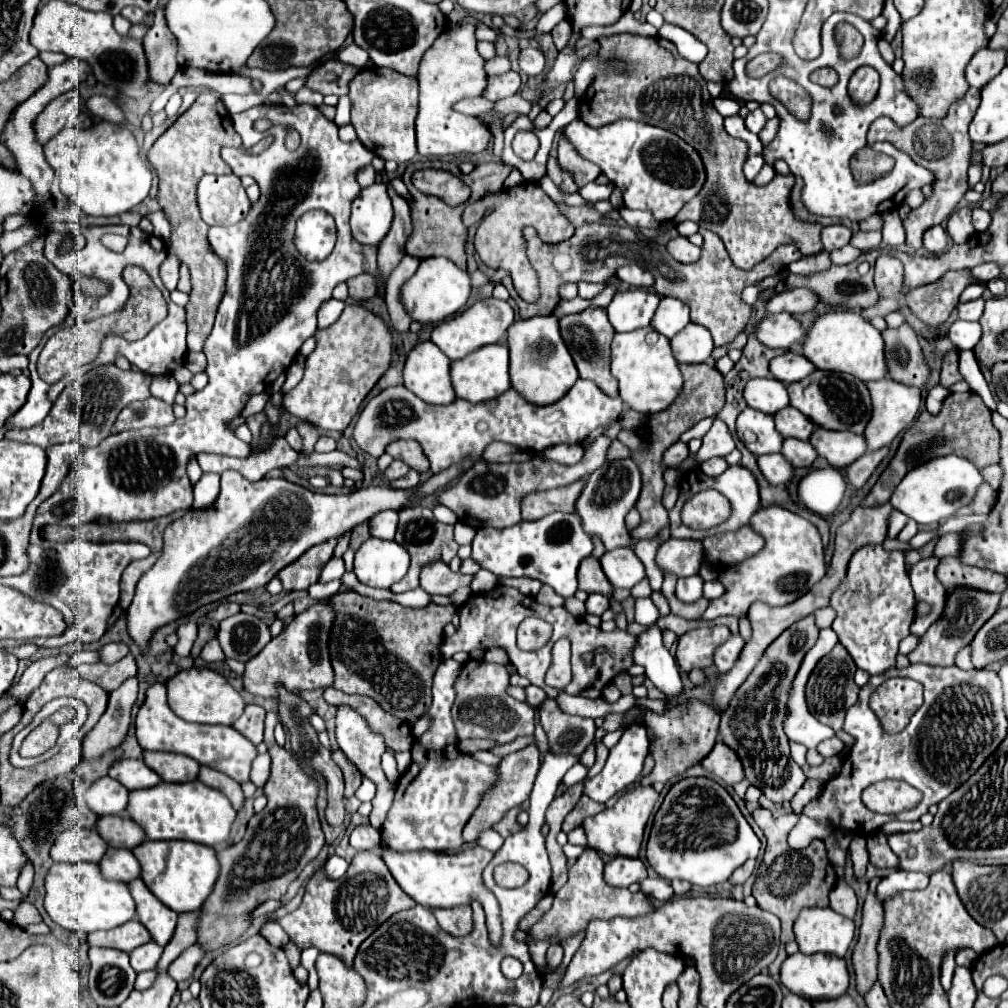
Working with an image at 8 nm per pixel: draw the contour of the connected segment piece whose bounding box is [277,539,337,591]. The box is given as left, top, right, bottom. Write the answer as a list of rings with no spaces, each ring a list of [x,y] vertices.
[[[329,539],[321,545],[315,545],[309,551],[305,551],[305,555],[301,555],[301,559],[297,559],[289,567],[281,569],[277,573],[277,577],[283,585],[283,589],[297,591],[297,589],[307,589],[309,585],[317,583],[321,569],[333,557],[335,545],[337,545],[337,539]]]

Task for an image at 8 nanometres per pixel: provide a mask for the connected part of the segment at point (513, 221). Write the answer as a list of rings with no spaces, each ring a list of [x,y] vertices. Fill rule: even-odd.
[[[525,181],[521,185],[515,185],[511,189],[503,189],[501,193],[491,193],[485,199],[485,207],[491,209],[491,213],[487,213],[481,219],[481,223],[479,223],[477,231],[475,231],[475,237],[473,237],[475,251],[479,253],[481,261],[487,267],[503,269],[513,277],[515,291],[519,293],[519,297],[523,301],[535,303],[539,299],[539,279],[537,279],[535,269],[529,267],[529,259],[525,261],[525,243],[521,239],[523,225],[535,227],[541,241],[545,241],[545,243],[567,241],[575,233],[575,227],[559,211],[559,207],[549,199],[549,195],[537,183],[529,183],[529,181]]]

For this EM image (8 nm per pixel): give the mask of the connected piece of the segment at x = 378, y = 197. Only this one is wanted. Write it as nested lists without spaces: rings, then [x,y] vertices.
[[[383,183],[361,191],[351,205],[351,233],[361,245],[377,247],[393,223],[393,205]]]

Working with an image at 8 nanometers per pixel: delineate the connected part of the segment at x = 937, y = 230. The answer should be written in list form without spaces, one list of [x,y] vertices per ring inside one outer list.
[[[937,225],[937,227],[931,227],[927,233],[925,233],[925,239],[923,239],[923,247],[935,255],[943,253],[947,249],[947,243],[949,243],[949,235],[947,231]]]

